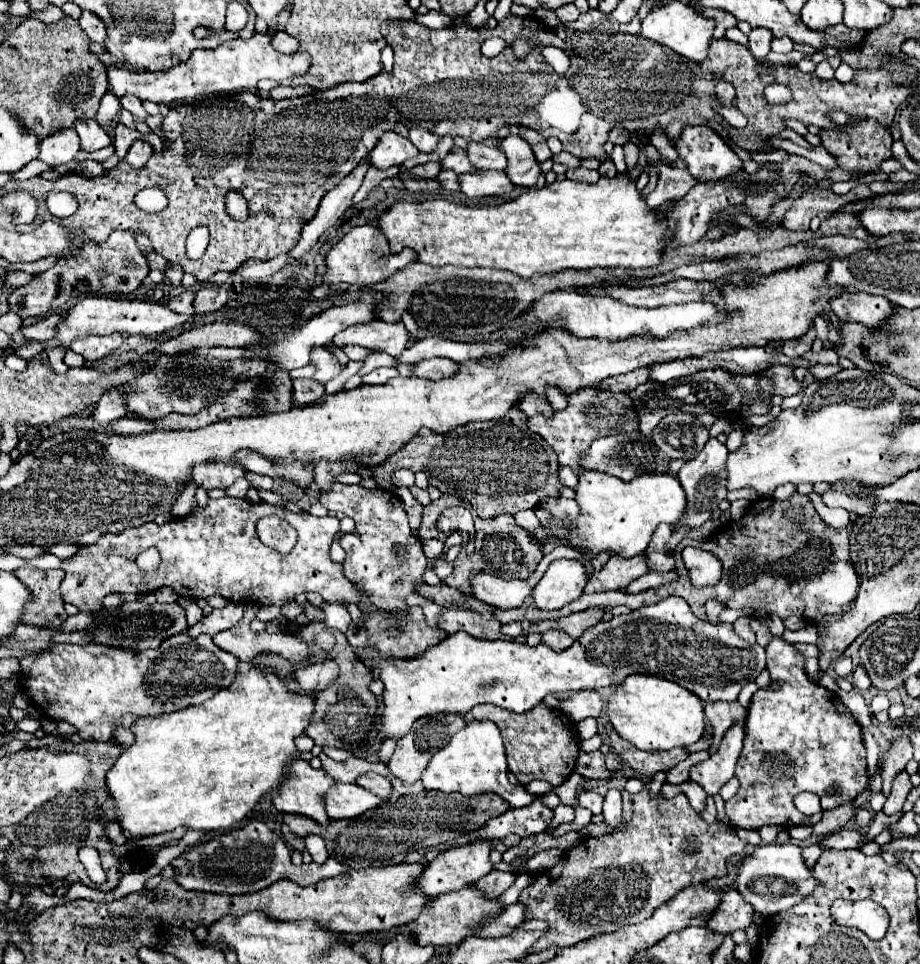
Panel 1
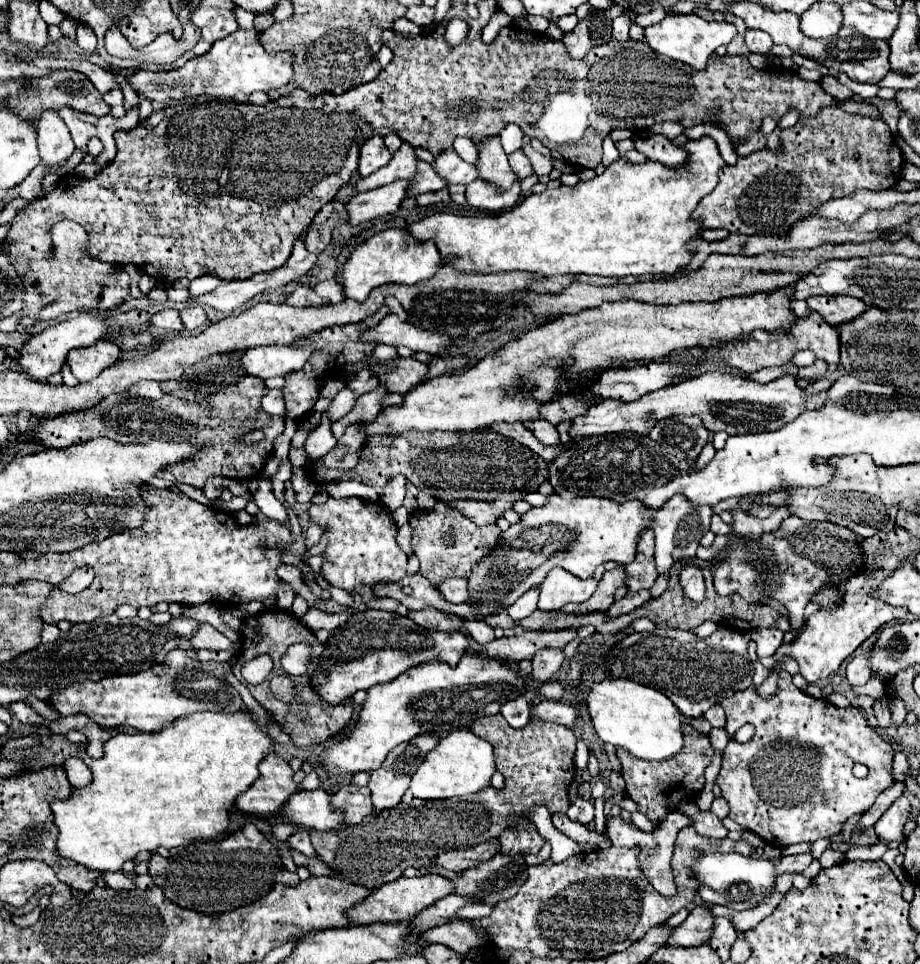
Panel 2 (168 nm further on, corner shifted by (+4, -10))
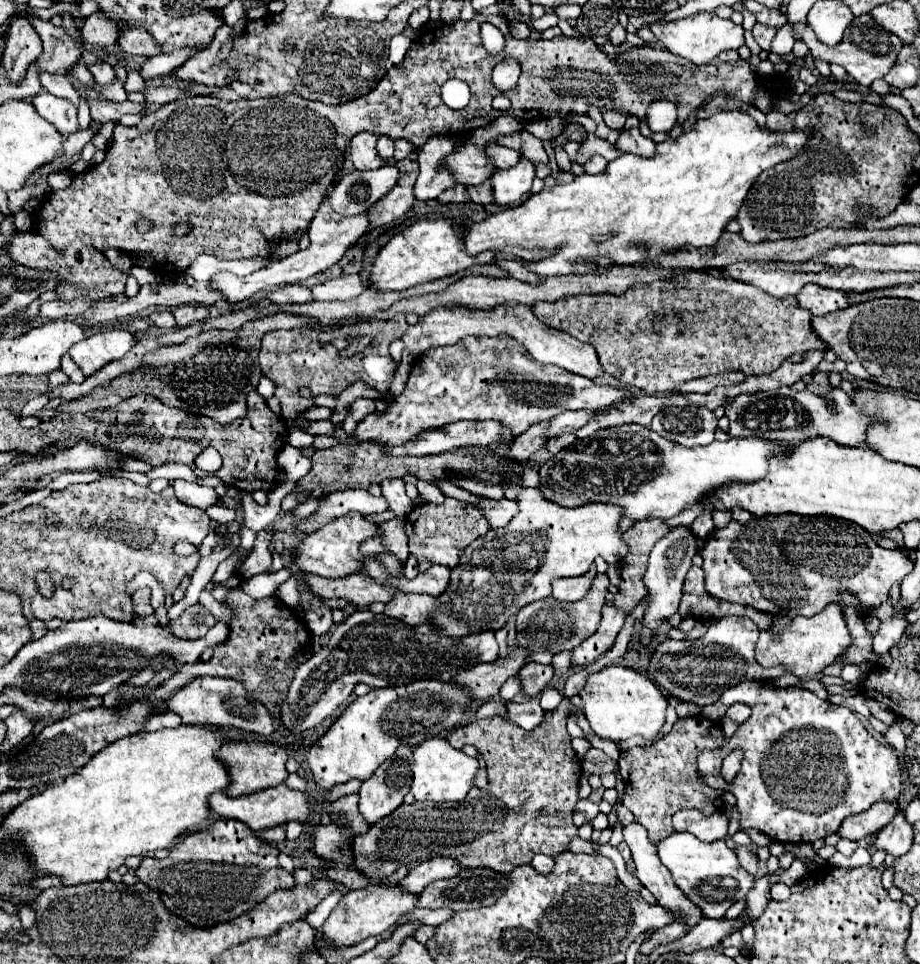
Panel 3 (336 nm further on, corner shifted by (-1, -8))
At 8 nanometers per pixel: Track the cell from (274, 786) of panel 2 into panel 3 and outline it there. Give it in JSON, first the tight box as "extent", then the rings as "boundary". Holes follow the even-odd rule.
{"extent":[218,742,288,798],"boundary":[[[226,742],[220,752],[218,760],[226,764],[230,772],[230,786],[226,788],[226,794],[230,798],[238,798],[244,794],[252,794],[256,790],[264,790],[270,786],[284,784],[288,772],[284,768],[288,754],[284,748],[276,744],[264,744],[264,742]]]}

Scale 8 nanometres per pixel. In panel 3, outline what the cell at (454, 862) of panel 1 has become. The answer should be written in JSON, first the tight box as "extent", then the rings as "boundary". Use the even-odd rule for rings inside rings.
{"extent":[322,886,416,948],"boundary":[[[366,886],[360,890],[348,890],[332,914],[322,926],[326,942],[334,942],[336,948],[346,948],[362,942],[368,936],[382,934],[386,928],[394,926],[402,916],[406,916],[416,906],[416,896],[402,892],[398,886]]]}

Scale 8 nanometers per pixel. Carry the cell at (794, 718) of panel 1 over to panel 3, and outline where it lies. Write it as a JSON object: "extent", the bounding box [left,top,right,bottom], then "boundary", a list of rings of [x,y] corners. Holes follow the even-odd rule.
{"extent":[698,680,900,844],"boundary":[[[762,680],[742,682],[726,690],[718,702],[704,706],[704,716],[708,718],[722,718],[726,708],[744,702],[752,708],[752,716],[748,722],[740,724],[736,734],[730,738],[728,746],[720,750],[702,750],[698,754],[698,774],[710,788],[734,792],[740,808],[740,830],[746,832],[750,828],[760,830],[762,834],[770,836],[774,842],[782,844],[806,844],[816,842],[828,834],[834,834],[840,828],[840,822],[852,814],[866,812],[876,802],[896,802],[900,794],[900,764],[898,754],[892,746],[878,742],[870,736],[862,720],[844,706],[836,706],[828,700],[820,700],[810,690],[804,688],[784,688],[778,690]],[[734,748],[742,748],[744,760],[742,768],[736,774],[734,782],[724,782],[720,774],[722,754],[728,754]]]}

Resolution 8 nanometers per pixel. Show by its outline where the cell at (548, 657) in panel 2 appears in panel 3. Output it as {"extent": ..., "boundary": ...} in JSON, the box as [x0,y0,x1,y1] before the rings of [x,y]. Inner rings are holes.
{"extent":[518,664,552,696],"boundary":[[[526,664],[522,666],[522,670],[518,672],[518,678],[520,678],[520,684],[522,684],[522,692],[526,696],[538,696],[546,686],[548,682],[552,680],[552,666],[544,666],[544,664]]]}

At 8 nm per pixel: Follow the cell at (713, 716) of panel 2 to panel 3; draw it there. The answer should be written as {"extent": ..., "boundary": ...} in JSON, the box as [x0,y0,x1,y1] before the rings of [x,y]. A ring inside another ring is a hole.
{"extent":[726,702,750,724],"boundary":[[[738,702],[738,704],[734,704],[734,706],[730,706],[730,708],[728,708],[726,716],[730,716],[732,720],[736,720],[738,724],[742,724],[742,722],[746,722],[746,720],[750,718],[750,706],[746,706],[746,704]]]}

